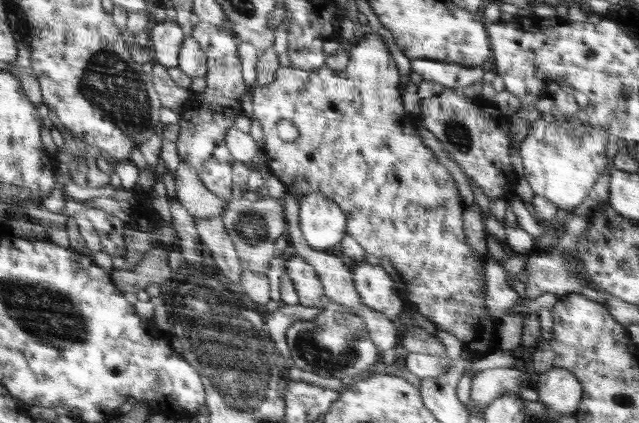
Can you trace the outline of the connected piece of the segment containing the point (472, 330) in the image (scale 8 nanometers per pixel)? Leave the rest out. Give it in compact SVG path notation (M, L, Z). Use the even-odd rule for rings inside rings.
M366 34L362 38L356 39L356 44L352 47L349 55L349 62L347 63L344 71L332 71L330 68L322 66L314 71L301 70L298 68L279 67L274 73L274 79L272 83L268 83L266 86L256 86L249 89L249 93L252 95L252 117L256 119L261 125L264 136L263 150L266 156L265 164L271 171L271 174L278 177L286 186L287 190L294 193L308 194L309 192L319 192L324 196L327 196L330 200L333 200L342 213L346 216L346 232L352 236L366 252L374 254L376 258L381 261L380 266L390 275L390 278L396 282L398 287L398 296L407 303L416 307L416 310L425 316L436 328L441 328L445 331L450 331L463 346L463 352L467 352L473 356L473 361L486 354L490 354L492 350L498 349L497 341L495 338L496 327L498 324L495 316L492 316L487 311L486 306L486 283L488 279L484 278L484 271L488 271L491 274L493 269L493 260L489 254L484 254L483 257L472 253L472 249L466 243L466 237L464 235L463 225L463 212L466 209L466 205L458 193L458 187L452 178L452 175L448 173L448 170L438 162L432 150L422 144L420 136L416 134L414 126L408 122L408 114L404 110L402 102L402 94L400 90L403 90L399 84L400 74L397 70L397 66L392 59L390 50L384 45L382 35L368 35ZM280 120L289 120L296 126L299 132L298 138L293 142L282 141L277 135L276 124Z

